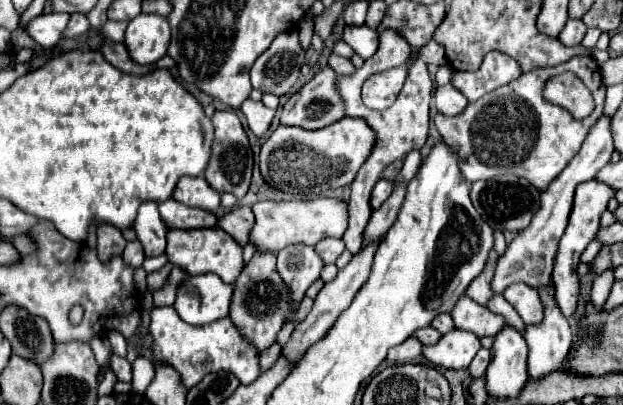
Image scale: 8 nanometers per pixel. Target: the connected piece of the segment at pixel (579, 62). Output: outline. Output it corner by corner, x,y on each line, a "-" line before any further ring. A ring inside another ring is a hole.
573,56
559,66
537,68
519,76
511,84
505,84
489,92
489,96
469,104
455,118
437,114
435,126
445,144
449,144
457,154
459,170
469,184
501,174
503,164
507,164
521,178
527,178
535,188
545,190
579,152
589,130
603,114
603,102
605,86
601,82
599,66
591,56
-
563,72
573,72
579,76
595,98
595,110
585,120
573,120
573,116
569,116
561,106
547,104
547,100
541,96
545,80

